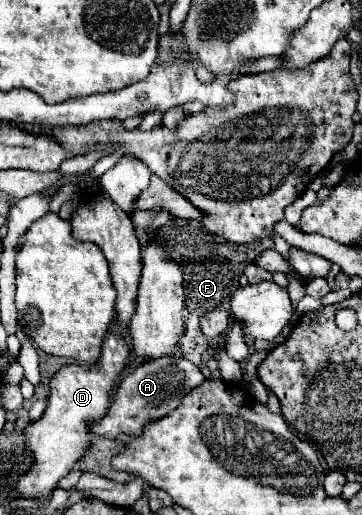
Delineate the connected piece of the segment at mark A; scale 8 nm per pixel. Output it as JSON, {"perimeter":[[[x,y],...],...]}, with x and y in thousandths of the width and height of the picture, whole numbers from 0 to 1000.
{"perimeter":[[[442,693],[409,705],[392,705],[331,740],[320,771],[298,794],[298,806],[271,821],[260,821],[249,837],[271,849],[304,849],[304,852],[331,849],[331,841],[387,845],[392,825],[403,817],[464,806],[475,794],[497,786],[503,767],[525,763],[536,751],[547,751],[564,740],[569,732],[552,724],[552,717],[508,693]]]}

